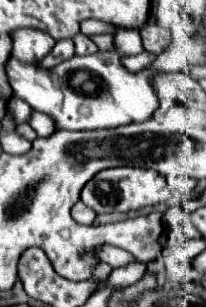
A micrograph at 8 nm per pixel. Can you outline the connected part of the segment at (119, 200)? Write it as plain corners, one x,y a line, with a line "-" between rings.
121,166
121,168
109,168
95,174
93,180
89,180
81,192
81,200
95,210
97,214
109,214
109,212
131,212
145,206
157,206
169,200
167,182
163,176
159,176
155,170
145,168
133,168
133,166

